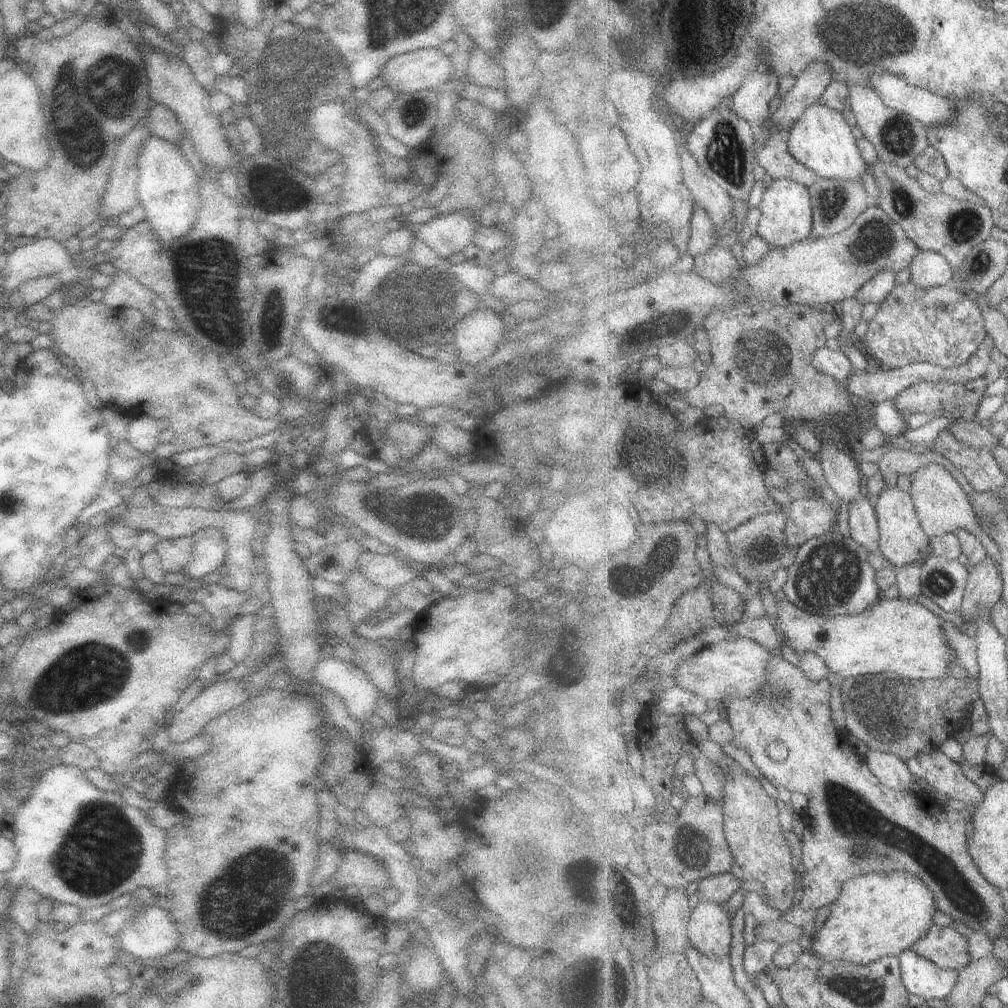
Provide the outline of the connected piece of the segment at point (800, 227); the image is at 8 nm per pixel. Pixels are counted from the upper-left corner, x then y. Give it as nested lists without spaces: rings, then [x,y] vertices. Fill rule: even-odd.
[[[777,179],[764,188],[761,209],[763,217],[758,234],[774,248],[789,247],[796,242],[805,241],[812,236],[814,230],[814,205],[810,189],[792,179]]]

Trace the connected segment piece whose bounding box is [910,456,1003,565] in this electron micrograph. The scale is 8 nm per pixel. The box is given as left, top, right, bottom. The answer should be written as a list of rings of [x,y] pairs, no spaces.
[[[924,456],[924,458],[926,458],[926,464],[910,475],[912,482],[910,492],[915,500],[924,530],[933,540],[936,537],[943,537],[946,533],[956,533],[958,529],[972,531],[984,541],[990,556],[1002,565],[1003,552],[1001,546],[990,536],[987,530],[984,530],[975,506],[966,490],[962,488],[962,484],[958,482],[958,478],[948,468],[931,461],[930,456]]]

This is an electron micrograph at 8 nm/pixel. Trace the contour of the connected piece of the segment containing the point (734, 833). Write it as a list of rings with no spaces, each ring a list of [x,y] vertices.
[[[712,739],[700,742],[704,755],[717,763],[725,772],[723,793],[724,805],[724,834],[730,844],[735,860],[748,879],[756,879],[763,884],[762,900],[769,906],[788,912],[794,906],[798,885],[796,868],[792,870],[794,858],[790,843],[784,837],[785,830],[780,824],[783,804],[778,798],[773,798],[766,788],[746,770],[726,767],[723,764],[722,745]]]

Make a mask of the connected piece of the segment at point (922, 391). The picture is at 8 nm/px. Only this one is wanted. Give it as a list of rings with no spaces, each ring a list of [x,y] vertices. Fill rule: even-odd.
[[[987,377],[970,381],[965,385],[957,385],[956,383],[935,383],[932,381],[922,381],[912,385],[910,388],[901,392],[893,401],[897,410],[901,413],[918,413],[926,412],[936,417],[948,417],[952,421],[956,419],[966,419],[974,421],[981,402],[986,398],[986,388],[988,388]]]

